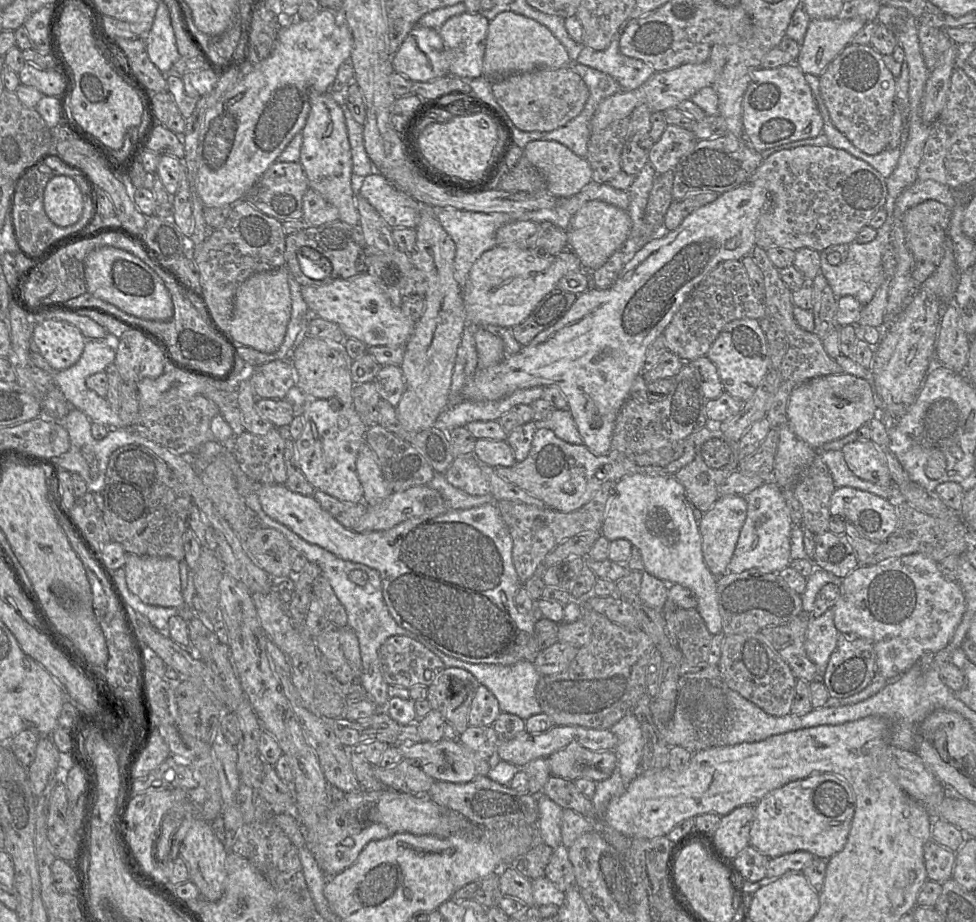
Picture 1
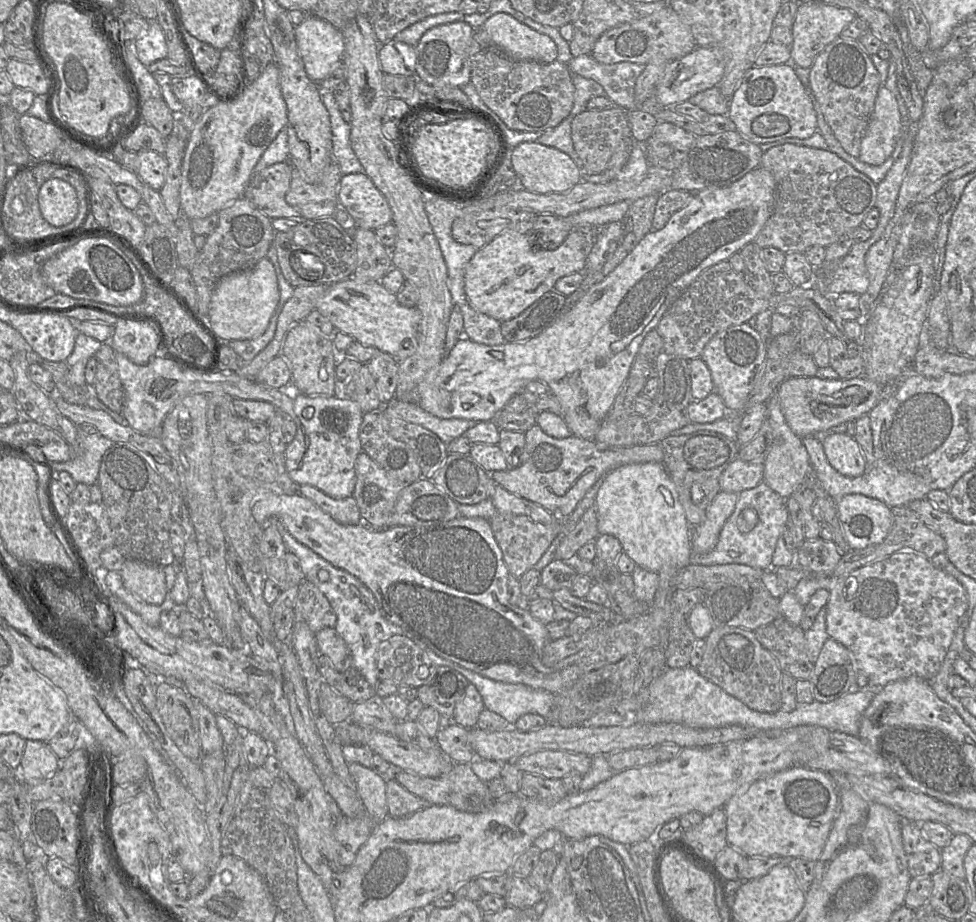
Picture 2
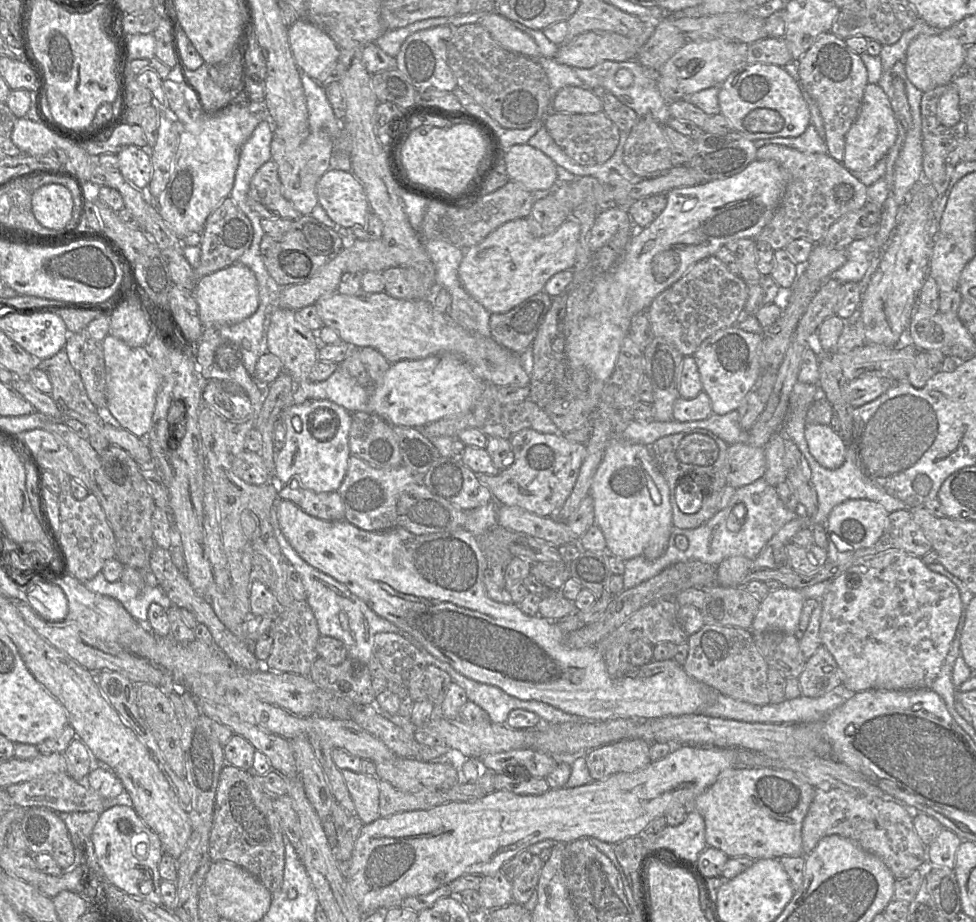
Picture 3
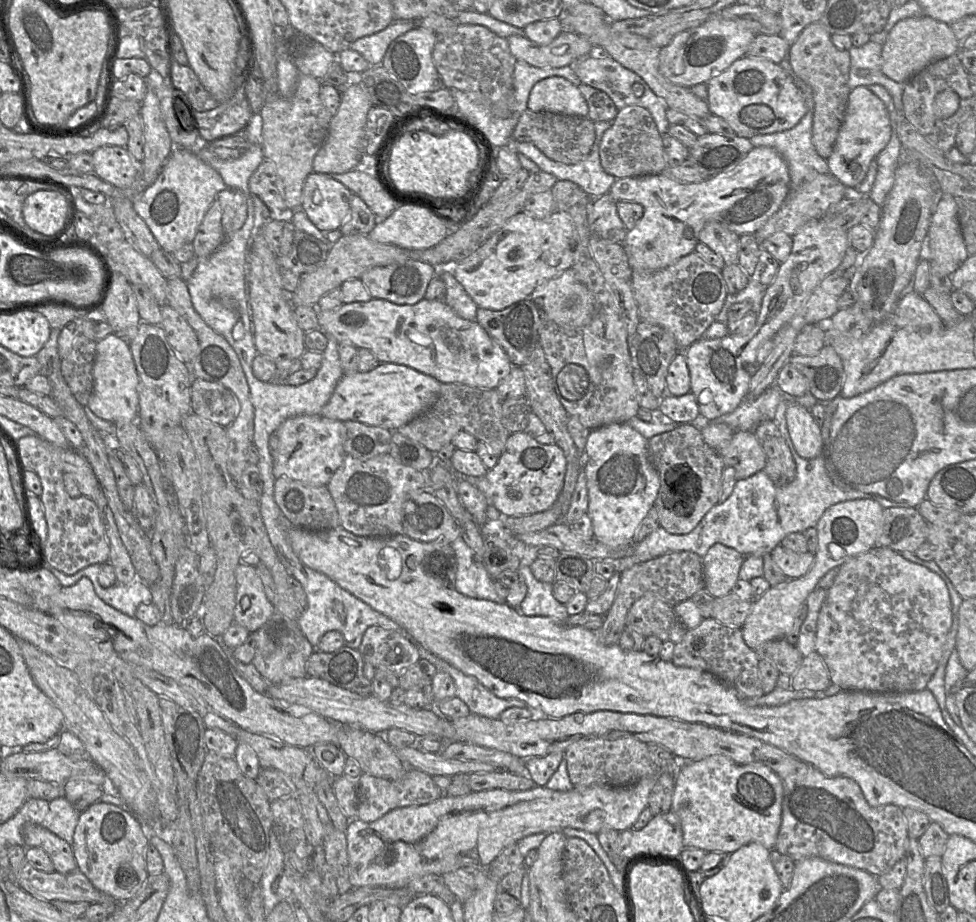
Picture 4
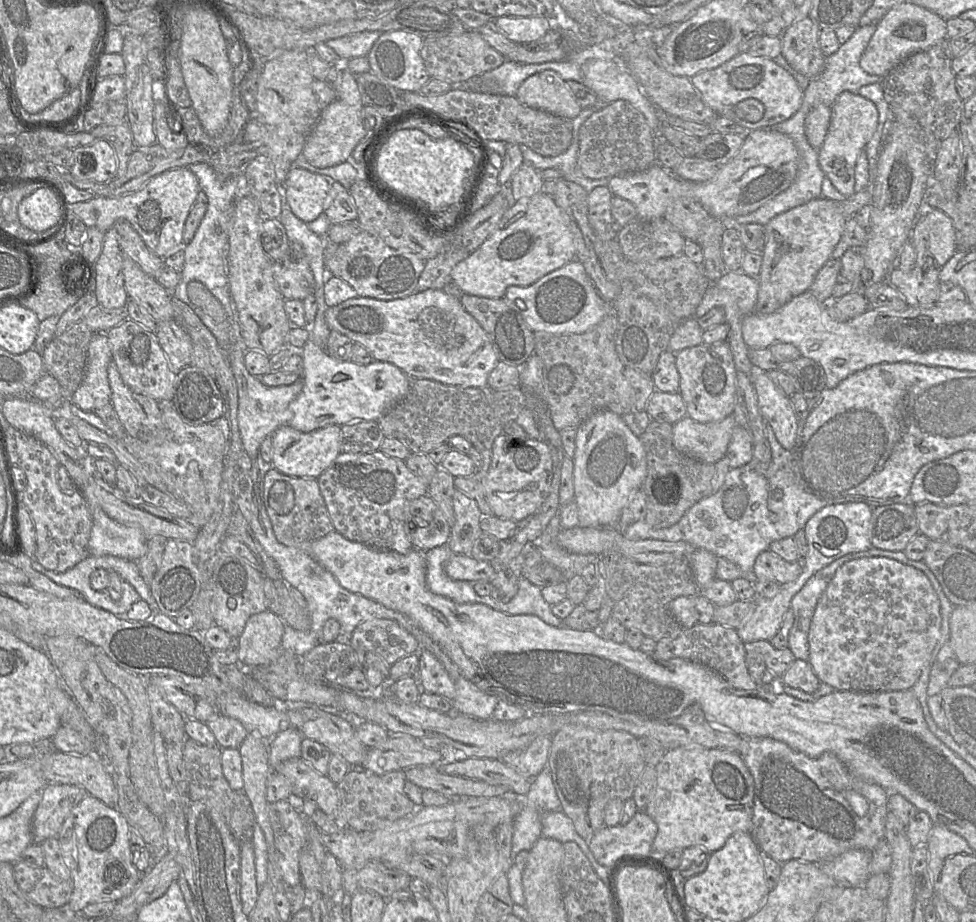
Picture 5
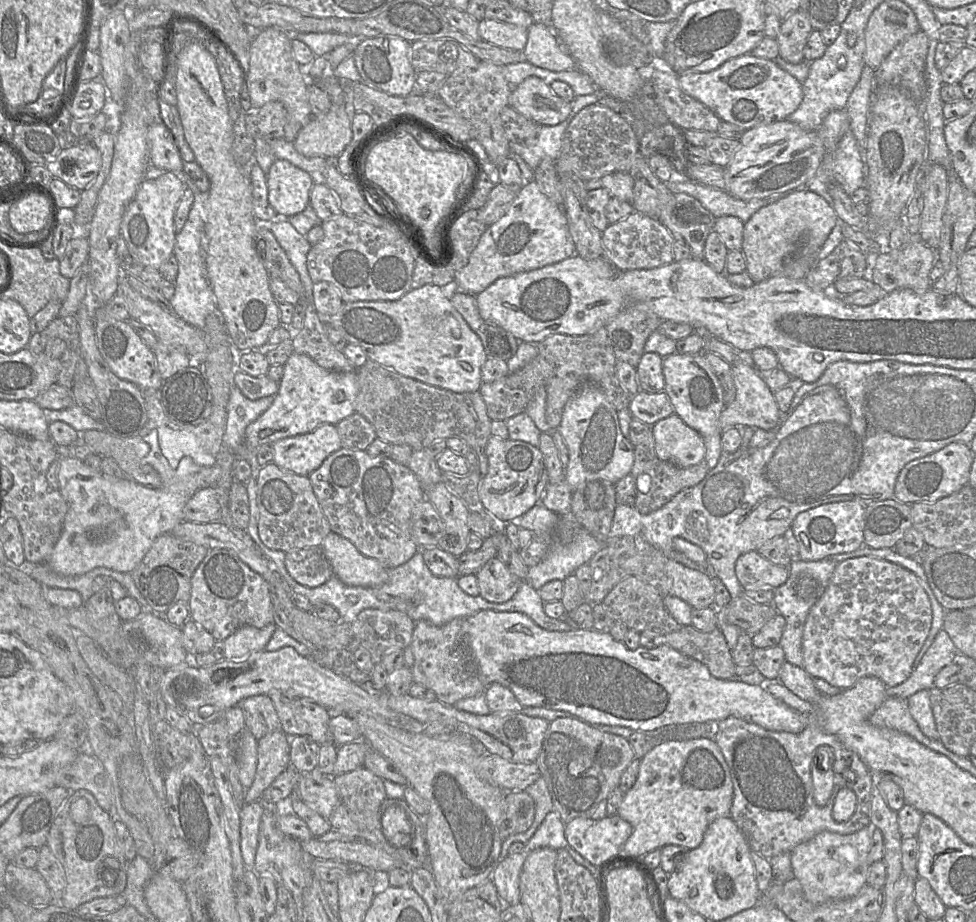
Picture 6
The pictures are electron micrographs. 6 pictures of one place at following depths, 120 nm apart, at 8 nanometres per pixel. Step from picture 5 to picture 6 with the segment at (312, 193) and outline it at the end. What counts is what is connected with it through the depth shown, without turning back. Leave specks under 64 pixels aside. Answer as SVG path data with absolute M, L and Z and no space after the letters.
M276 159L266 174L268 202L276 213L291 217L309 205L313 177L286 160Z

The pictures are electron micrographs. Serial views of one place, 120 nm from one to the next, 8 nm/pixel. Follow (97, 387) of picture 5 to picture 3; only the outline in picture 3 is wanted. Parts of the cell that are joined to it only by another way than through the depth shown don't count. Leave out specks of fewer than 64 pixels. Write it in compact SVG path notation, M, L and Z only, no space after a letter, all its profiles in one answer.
M108 334L102 341L106 370L107 406L120 427L140 438L146 438L158 391L164 379L164 366L155 361L144 347L133 348Z

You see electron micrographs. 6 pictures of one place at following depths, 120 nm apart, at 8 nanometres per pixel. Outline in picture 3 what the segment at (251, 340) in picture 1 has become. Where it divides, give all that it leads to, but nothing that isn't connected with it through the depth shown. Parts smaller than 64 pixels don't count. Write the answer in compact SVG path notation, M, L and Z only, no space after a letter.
M234 263L199 279L193 289L193 296L199 308L203 329L204 327L218 329L223 325L240 323L253 315L259 306L256 277L251 269L241 263Z

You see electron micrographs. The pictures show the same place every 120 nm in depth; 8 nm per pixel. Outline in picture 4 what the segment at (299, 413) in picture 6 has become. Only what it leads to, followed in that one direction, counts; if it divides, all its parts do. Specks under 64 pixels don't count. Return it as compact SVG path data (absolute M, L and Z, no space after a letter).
M380 363L369 372L344 374L320 415L332 420L359 421L391 431L428 410L438 399L443 383L413 368Z

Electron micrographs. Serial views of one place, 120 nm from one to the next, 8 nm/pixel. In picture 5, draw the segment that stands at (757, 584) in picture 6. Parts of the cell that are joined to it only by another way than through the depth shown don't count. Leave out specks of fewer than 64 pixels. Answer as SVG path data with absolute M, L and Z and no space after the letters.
M767 549L756 558L753 576L755 579L772 580L784 585L795 581L802 570L803 563L801 560L788 562Z

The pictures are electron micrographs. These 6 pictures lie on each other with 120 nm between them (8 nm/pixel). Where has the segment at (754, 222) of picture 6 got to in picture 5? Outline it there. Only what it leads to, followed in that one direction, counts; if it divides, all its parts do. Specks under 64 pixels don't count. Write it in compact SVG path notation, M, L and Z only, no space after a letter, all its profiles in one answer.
M820 197L781 213L764 225L765 245L757 279L759 289L755 313L771 314L792 298L809 291L819 270L831 259L846 221L835 201Z

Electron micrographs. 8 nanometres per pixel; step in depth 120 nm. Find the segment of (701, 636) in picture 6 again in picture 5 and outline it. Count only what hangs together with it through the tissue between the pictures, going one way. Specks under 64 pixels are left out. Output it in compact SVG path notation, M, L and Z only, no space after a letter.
M716 622L711 624L697 623L691 628L684 629L674 639L658 640L655 648L655 656L660 659L683 658L697 662L718 672L736 689L754 690L759 686L748 672L746 653L745 644L738 636L737 630Z

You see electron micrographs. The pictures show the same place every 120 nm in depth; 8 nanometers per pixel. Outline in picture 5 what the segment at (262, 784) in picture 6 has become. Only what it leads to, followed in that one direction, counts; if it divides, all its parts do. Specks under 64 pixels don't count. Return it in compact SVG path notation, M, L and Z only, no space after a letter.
M289 727L268 740L269 764L272 772L282 762L300 757L303 739L304 737L297 729Z

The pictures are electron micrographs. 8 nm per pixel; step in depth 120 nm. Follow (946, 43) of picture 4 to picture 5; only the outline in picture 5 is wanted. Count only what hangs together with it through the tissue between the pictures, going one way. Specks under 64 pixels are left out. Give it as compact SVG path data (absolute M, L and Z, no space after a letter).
M910 1L896 5L876 23L875 32L861 56L861 68L873 76L885 77L910 55L945 43L948 39L946 21Z

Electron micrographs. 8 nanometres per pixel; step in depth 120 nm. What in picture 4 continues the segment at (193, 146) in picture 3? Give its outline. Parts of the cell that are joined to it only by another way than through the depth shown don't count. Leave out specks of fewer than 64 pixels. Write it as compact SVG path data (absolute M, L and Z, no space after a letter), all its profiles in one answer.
M176 148L158 178L145 189L133 191L133 207L144 220L159 246L175 252L191 243L210 205L225 188L220 174L188 149Z

